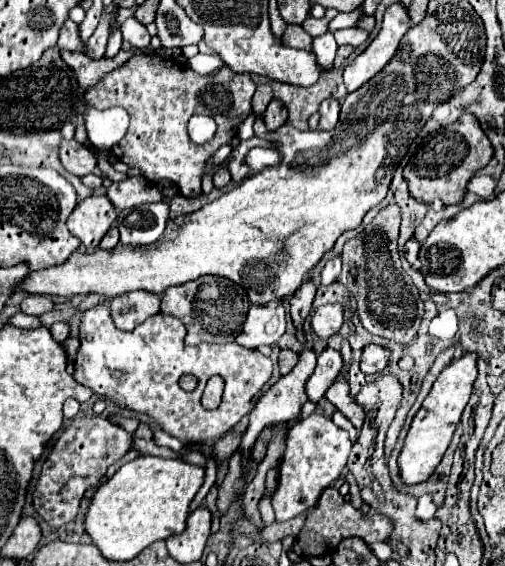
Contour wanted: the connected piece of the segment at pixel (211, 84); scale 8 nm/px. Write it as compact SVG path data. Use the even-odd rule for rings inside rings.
M136 53L118 69L106 73L96 85L88 87L84 101L96 109L120 105L130 113L128 133L112 147L112 155L118 161L140 169L142 177L150 183L168 179L176 183L182 195L196 197L202 192L206 163L222 145L236 137L238 125L252 111L250 99L254 91L256 85L248 73L234 73L226 67L222 73L214 73L214 77L198 77L174 57ZM192 115L210 115L218 125L214 139L206 145L194 145L188 137L186 125Z

